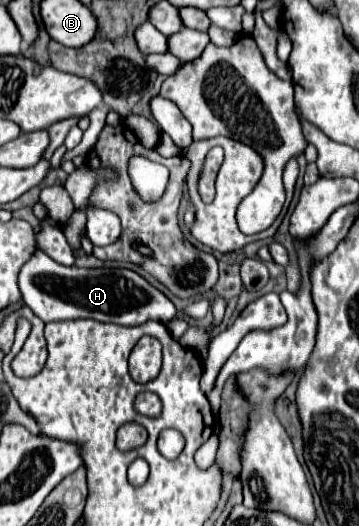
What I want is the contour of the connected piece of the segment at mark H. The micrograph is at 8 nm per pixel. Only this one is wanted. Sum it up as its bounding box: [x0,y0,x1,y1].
[19,249,177,325]

